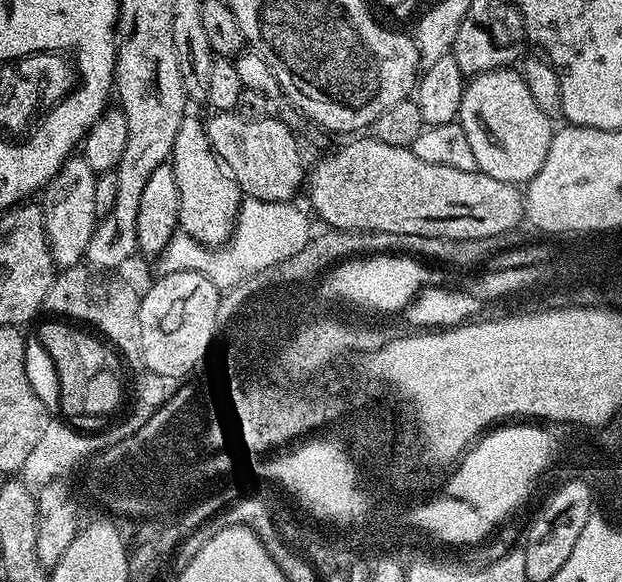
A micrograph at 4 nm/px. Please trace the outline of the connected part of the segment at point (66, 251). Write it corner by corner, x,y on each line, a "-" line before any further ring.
85,156
67,158
58,175
45,186
45,194
42,219
54,265
58,268
79,265
86,257
86,249
100,217
96,212
96,175

